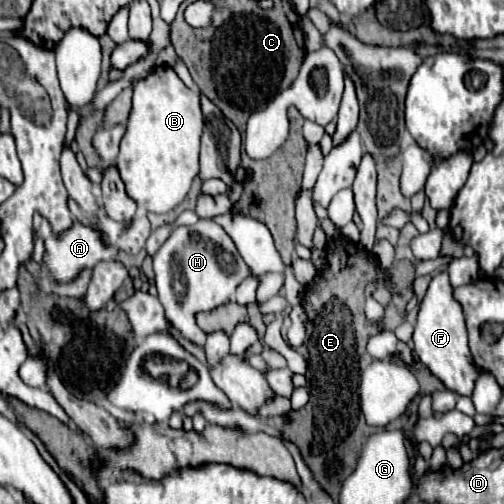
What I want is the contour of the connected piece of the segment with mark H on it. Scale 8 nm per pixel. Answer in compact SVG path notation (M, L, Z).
M198 219L196 225L176 227L170 239L154 255L154 279L158 287L158 299L166 309L166 317L186 339L194 341L196 345L204 345L206 333L196 325L194 315L230 301L240 281L250 275L232 239L216 235L214 221Z

